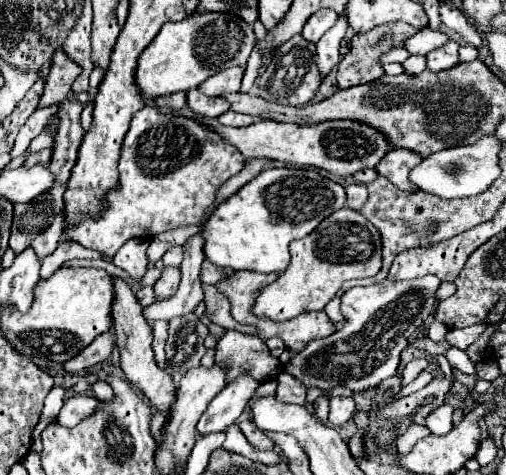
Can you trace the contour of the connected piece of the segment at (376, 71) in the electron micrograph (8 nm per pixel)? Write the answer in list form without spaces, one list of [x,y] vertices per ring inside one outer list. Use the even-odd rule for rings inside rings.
[[[396,21],[396,23],[386,23],[386,25],[380,25],[364,35],[354,35],[350,39],[350,51],[344,55],[344,59],[340,61],[338,65],[338,85],[340,89],[348,89],[348,87],[354,87],[354,85],[362,85],[362,83],[370,83],[374,79],[378,79],[380,75],[384,75],[382,71],[382,65],[378,63],[378,57],[382,53],[388,53],[390,47],[402,47],[406,37],[414,35],[418,29],[414,29],[412,25],[406,25],[402,21]]]

